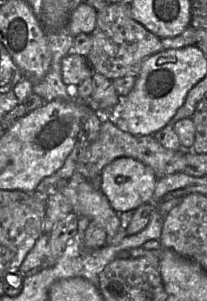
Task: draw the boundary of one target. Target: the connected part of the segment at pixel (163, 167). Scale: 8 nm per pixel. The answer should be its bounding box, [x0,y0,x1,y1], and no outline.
[77,120,186,180]

